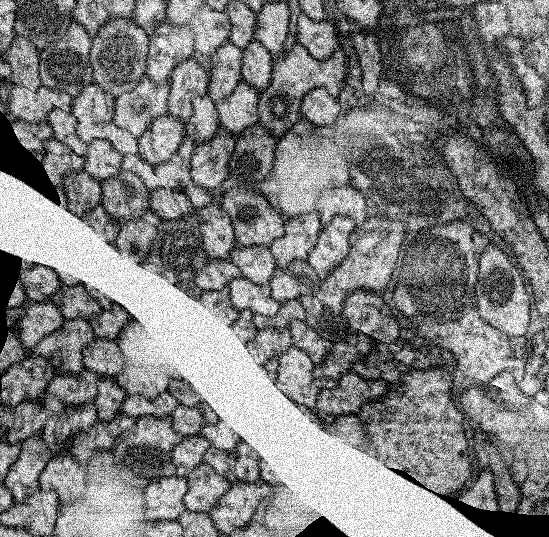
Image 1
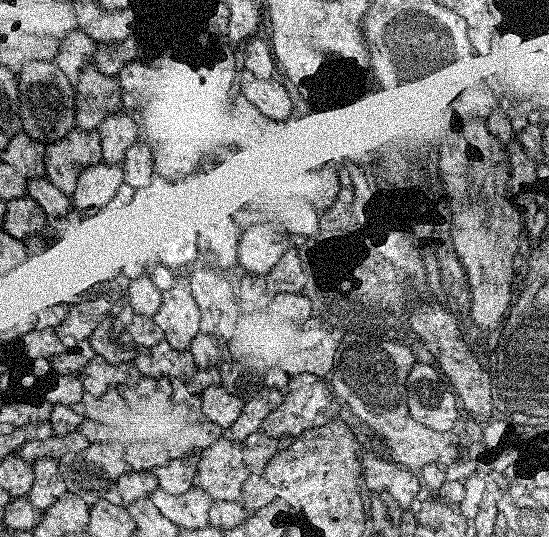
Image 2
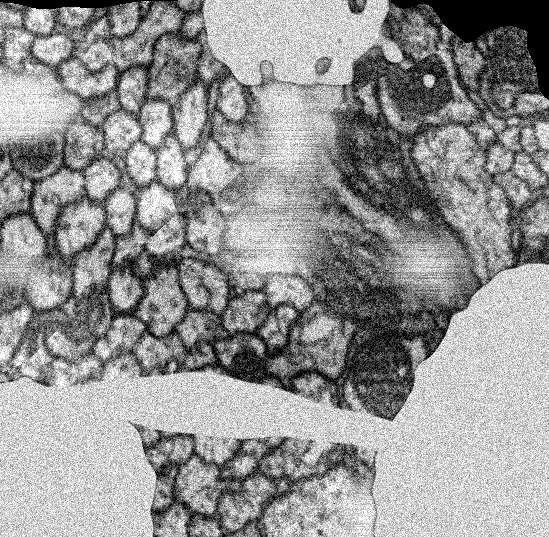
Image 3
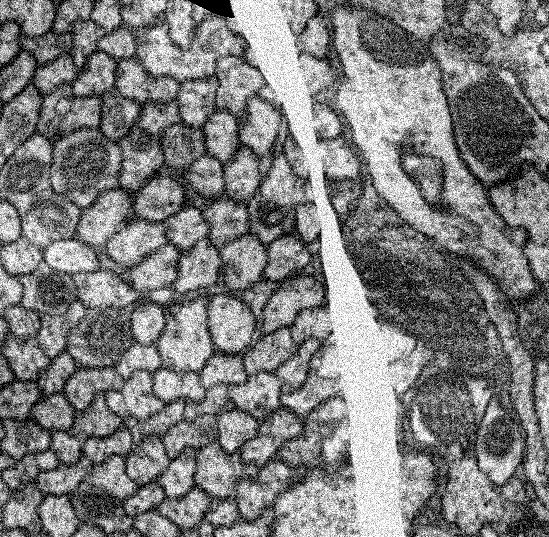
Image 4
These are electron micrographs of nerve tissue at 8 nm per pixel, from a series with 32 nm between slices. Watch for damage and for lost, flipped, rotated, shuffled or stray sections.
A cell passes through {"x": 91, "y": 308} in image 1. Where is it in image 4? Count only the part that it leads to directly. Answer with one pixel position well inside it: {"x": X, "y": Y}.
{"x": 27, "y": 360}

